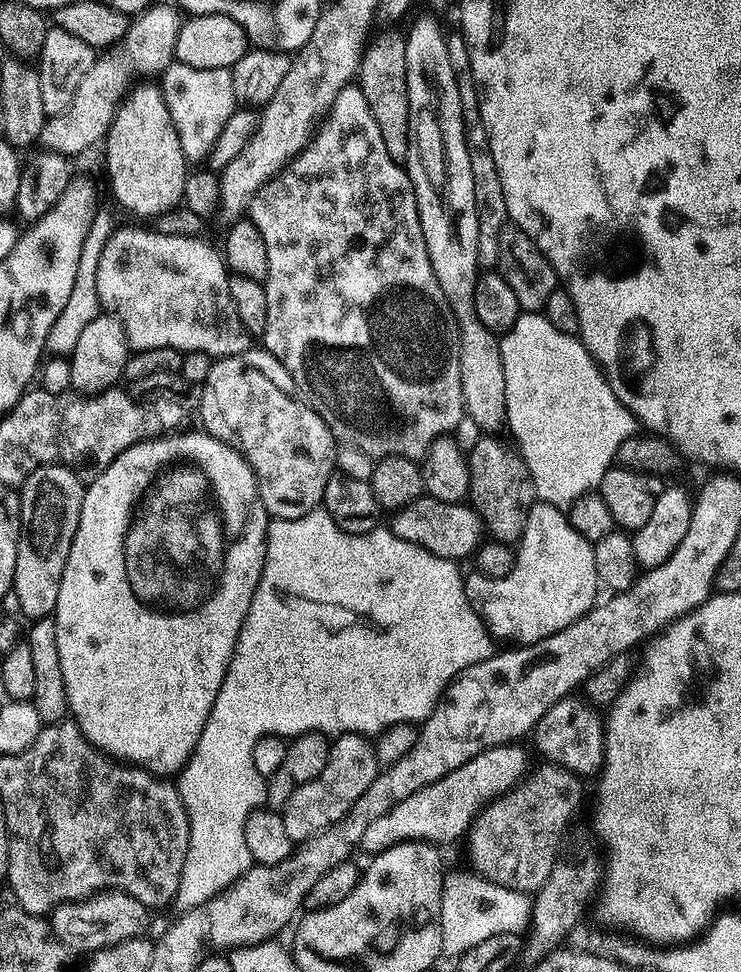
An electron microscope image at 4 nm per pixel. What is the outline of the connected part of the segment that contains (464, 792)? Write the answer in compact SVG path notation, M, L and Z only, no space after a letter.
M519 743L503 744L497 748L486 750L470 762L458 766L458 770L450 770L438 782L430 782L430 786L422 786L418 794L410 794L394 806L382 818L370 822L362 834L359 847L365 848L368 854L385 852L399 844L409 842L427 842L433 846L452 844L463 837L472 826L473 818L489 800L512 788L525 775L524 752Z

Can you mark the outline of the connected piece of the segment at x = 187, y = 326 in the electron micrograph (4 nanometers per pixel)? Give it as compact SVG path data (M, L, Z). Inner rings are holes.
M155 227L149 228L120 228L111 233L102 247L101 258L98 260L97 268L97 292L100 299L100 307L105 313L115 316L122 326L122 330L128 339L129 349L141 352L142 350L154 350L155 348L176 348L178 351L201 352L213 358L221 356L233 356L242 354L250 347L250 337L240 325L238 310L234 310L234 298L230 298L230 282L228 266L219 247L207 244L204 238L197 238L195 235L190 237L172 237L170 234L160 233Z

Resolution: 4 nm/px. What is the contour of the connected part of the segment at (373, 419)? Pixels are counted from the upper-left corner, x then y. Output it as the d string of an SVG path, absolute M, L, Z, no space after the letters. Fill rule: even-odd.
M349 86L343 88L338 94L338 98L334 98L334 102L328 108L326 115L319 121L318 127L315 129L314 135L304 149L297 154L293 160L279 175L273 176L271 180L266 181L253 196L251 202L246 209L247 219L254 222L254 226L258 226L258 234L262 234L262 239L266 242L266 255L270 262L270 270L268 277L262 281L266 290L266 330L262 337L263 348L274 358L278 358L278 362L282 362L282 366L286 366L286 370L290 374L290 378L294 378L296 383L295 391L299 393L303 399L308 401L311 408L319 414L326 422L326 426L332 431L337 441L353 444L360 452L365 452L371 458L379 458L381 456L401 456L402 458L410 458L411 460L423 461L428 448L440 436L447 436L455 433L458 422L464 415L464 399L462 398L462 374L460 373L460 328L456 324L456 318L452 313L450 306L446 300L446 294L442 294L442 286L438 286L438 278L434 278L434 266L430 266L430 254L426 250L426 238L422 234L422 222L418 214L418 206L416 205L416 195L414 194L414 186L410 182L407 171L394 159L390 158L390 154L386 151L386 142L382 142L382 133L378 130L378 122L374 122L374 114L370 114L370 106L366 106L366 98L362 94L359 86Z

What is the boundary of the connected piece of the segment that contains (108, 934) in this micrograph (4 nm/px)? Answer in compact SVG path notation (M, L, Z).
M105 890L88 896L85 900L70 900L59 904L50 913L52 933L73 953L91 954L99 948L109 948L118 942L134 940L145 935L148 928L149 909L138 898L125 892Z

